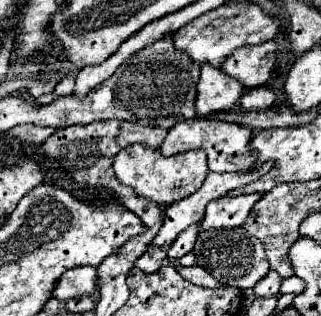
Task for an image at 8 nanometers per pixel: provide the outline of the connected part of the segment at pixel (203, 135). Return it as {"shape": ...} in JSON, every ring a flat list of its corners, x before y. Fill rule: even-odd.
{"shape":[[194,118,190,122,178,122,178,126,172,126,160,150,166,156,174,156,186,150,204,150,208,154,208,168,212,172,240,172,240,170,250,170,258,160,258,154,252,148,248,148,250,140,252,140,252,130,246,126,222,120,210,122]]}

